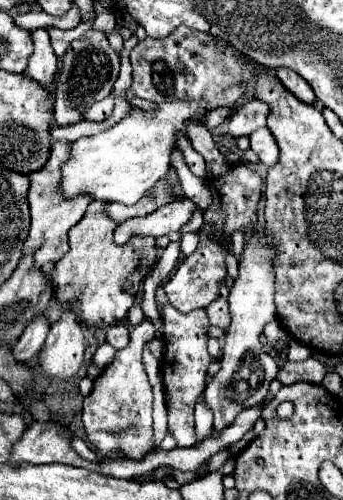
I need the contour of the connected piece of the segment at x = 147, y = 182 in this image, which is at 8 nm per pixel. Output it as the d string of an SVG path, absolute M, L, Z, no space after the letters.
M169 102L161 104L157 112L133 110L111 130L75 140L71 144L71 156L61 166L59 186L63 196L75 198L83 194L101 202L137 204L139 198L167 174L171 166L171 148L177 146L175 132L185 132L183 124L187 120L201 120L205 114L205 102Z

